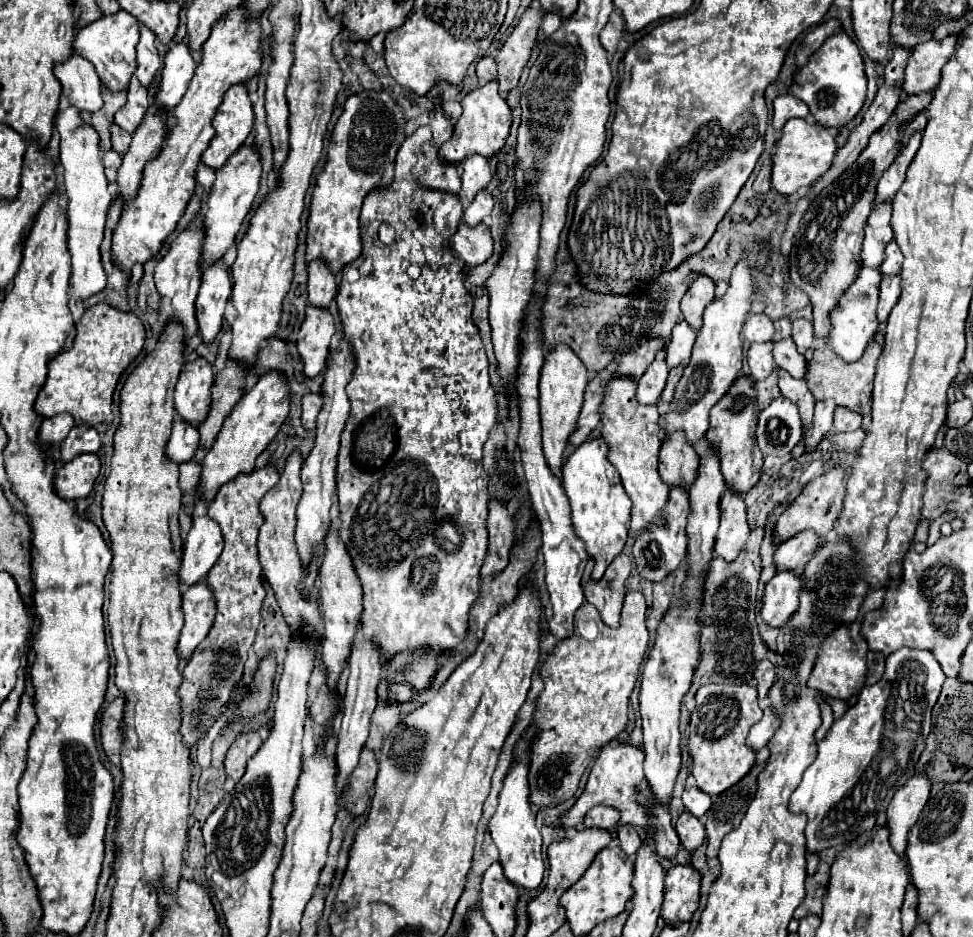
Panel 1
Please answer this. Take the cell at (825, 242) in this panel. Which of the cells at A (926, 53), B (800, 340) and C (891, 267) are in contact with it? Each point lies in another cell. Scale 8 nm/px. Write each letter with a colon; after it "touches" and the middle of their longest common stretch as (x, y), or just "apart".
A: touches (919, 93)
B: touches (813, 331)
C: touches (884, 253)

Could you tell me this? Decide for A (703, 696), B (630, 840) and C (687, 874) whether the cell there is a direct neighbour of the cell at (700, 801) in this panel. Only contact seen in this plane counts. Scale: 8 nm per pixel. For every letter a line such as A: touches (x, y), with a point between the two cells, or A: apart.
A: touches (704, 791)
B: apart
C: apart

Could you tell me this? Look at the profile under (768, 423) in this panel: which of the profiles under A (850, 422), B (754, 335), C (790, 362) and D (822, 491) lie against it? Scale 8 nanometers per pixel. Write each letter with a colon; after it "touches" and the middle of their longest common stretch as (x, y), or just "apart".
A: apart
B: apart
C: apart
D: apart

